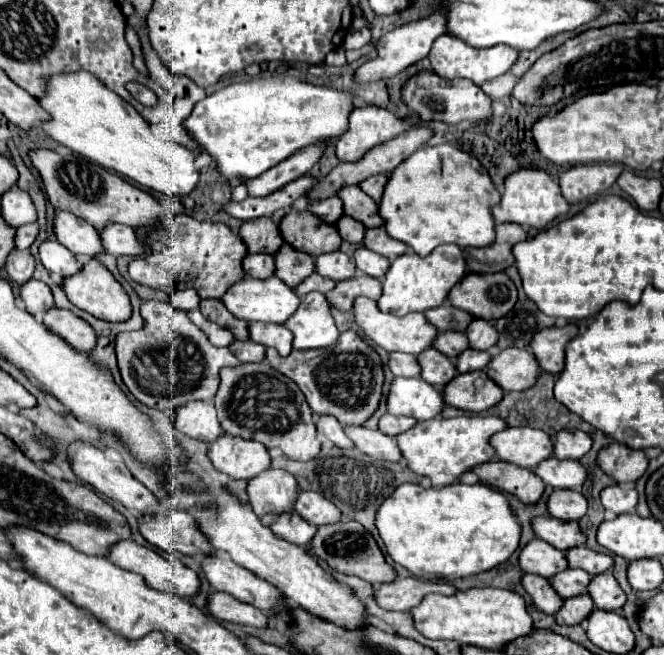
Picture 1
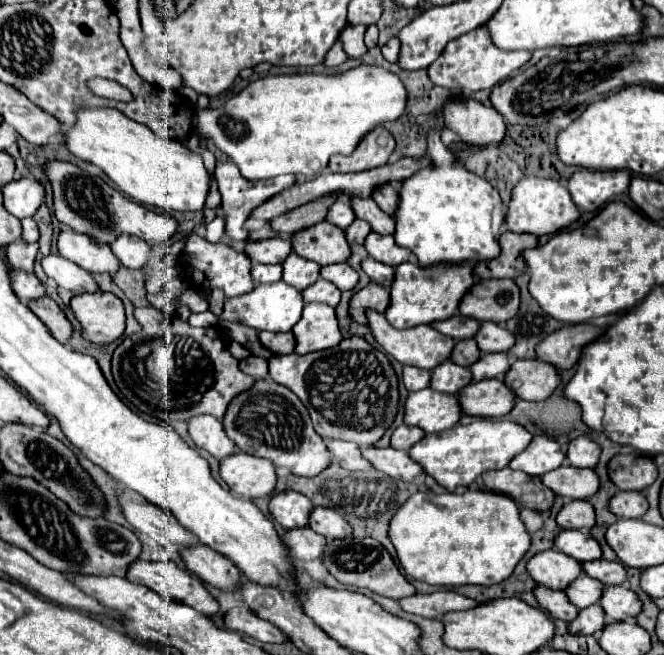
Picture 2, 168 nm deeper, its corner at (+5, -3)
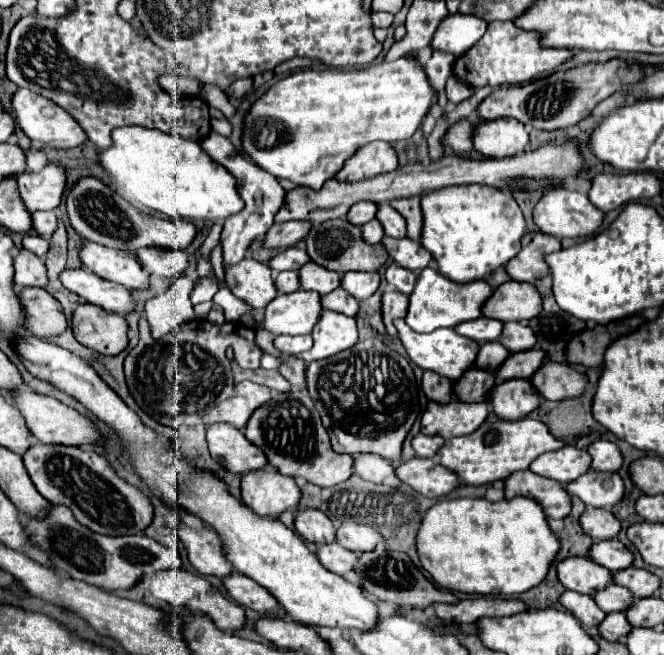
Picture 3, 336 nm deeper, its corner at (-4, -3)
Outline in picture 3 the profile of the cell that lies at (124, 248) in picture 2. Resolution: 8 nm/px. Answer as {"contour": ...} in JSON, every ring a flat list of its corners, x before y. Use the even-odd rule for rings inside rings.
{"contour":[[142,248,136,252,142,266,156,276,164,278,180,278,188,268,188,256,178,250,164,248]]}

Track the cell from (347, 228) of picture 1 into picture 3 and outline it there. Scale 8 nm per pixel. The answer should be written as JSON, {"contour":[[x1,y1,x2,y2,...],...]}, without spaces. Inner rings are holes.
{"contour":[[374,218,374,220,370,220,368,224,362,226,362,234,364,234,364,240,366,240,368,244,378,244,378,242,384,238,384,228,382,228,382,224]]}

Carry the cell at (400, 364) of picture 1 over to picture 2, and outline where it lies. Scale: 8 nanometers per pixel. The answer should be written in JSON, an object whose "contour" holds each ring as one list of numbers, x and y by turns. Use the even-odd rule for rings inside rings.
{"contour":[[403,366,403,384,409,392,421,390,429,384,429,372,423,372,423,368,415,366]]}

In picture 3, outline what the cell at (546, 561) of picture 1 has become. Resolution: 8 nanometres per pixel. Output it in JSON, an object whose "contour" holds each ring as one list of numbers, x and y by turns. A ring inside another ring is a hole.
{"contour":[[566,558,558,564,558,578,566,590,594,596,612,584,612,572,588,558]]}

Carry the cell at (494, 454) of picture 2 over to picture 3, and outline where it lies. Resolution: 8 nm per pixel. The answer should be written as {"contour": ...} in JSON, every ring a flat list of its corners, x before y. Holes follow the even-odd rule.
{"contour":[[520,418,520,420,496,420,484,422,476,432,460,438,450,438,438,454,440,464,450,468,460,476,460,480,468,486,492,484,496,480,506,480,510,474,528,470,532,460,536,460,544,452,560,450,566,442,558,440,550,434,548,426,540,420]]}

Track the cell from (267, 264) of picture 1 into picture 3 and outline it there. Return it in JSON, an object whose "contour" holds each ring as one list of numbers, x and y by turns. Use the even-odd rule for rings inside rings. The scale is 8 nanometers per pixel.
{"contour":[[278,272,276,274,276,288,278,294,288,294,288,292,296,292,300,288,300,278,298,272]]}

